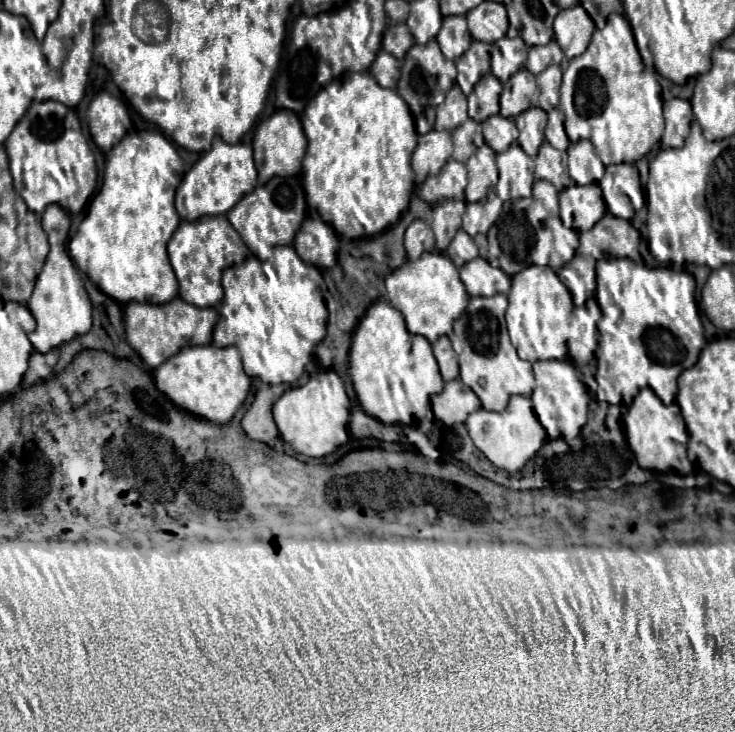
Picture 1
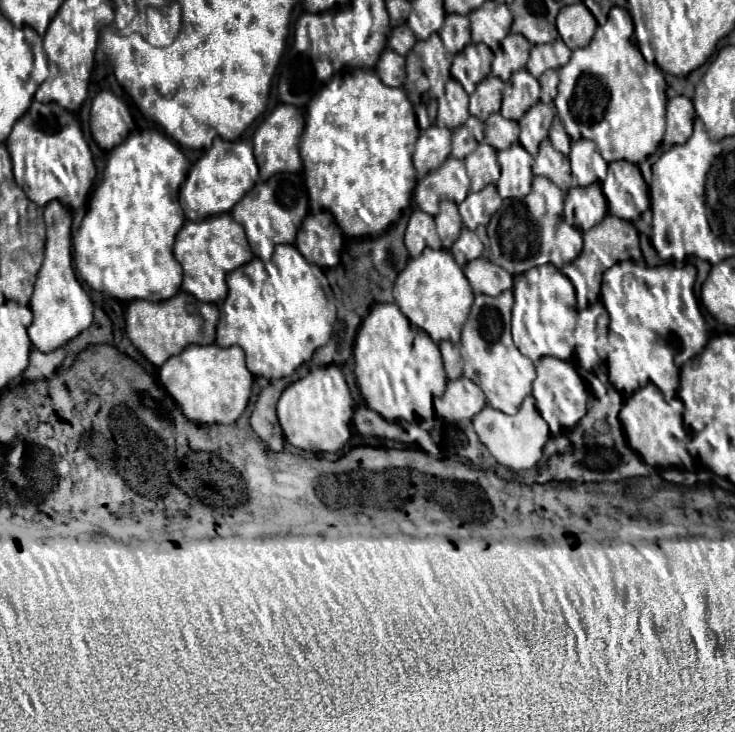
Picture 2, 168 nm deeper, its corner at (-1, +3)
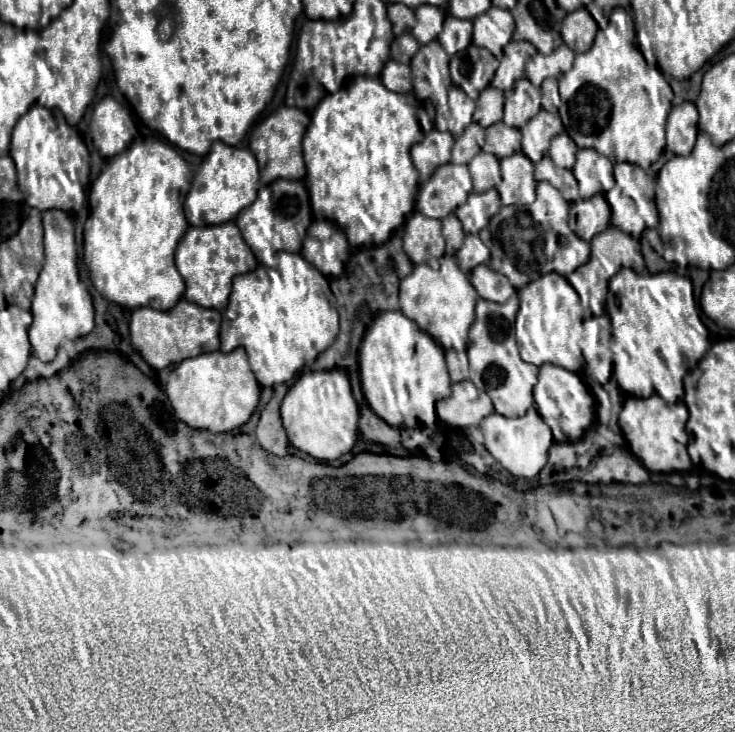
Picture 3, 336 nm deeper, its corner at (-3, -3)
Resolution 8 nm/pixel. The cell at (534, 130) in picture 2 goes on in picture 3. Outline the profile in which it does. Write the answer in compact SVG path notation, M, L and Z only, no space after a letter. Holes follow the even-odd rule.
M541 110L539 114L535 114L523 128L521 128L521 134L523 134L523 142L521 142L521 148L523 148L523 154L531 160L531 162L539 162L547 150L549 150L549 142L553 136L561 134L563 132L563 124L561 124L561 118L557 114L551 114L547 110Z

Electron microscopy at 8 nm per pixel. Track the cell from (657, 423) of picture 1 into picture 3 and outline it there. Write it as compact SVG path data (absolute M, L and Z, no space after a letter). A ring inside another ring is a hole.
M653 394L651 398L627 398L619 414L619 426L625 440L629 442L631 452L639 456L647 470L687 472L693 466L687 451L689 439L685 429L688 418L689 412L684 402L665 404L661 396Z

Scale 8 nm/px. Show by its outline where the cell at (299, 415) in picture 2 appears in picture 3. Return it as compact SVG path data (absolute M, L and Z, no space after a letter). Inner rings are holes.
M343 370L305 372L289 388L281 404L281 420L291 446L319 460L337 460L353 448L357 440L357 418L359 408Z

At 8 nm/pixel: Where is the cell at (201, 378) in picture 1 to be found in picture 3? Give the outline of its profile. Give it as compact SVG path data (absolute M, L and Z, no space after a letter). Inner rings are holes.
M237 348L229 354L217 350L179 362L167 378L165 392L177 418L181 418L191 428L227 432L243 426L251 418L259 402L261 386L249 370L245 350Z

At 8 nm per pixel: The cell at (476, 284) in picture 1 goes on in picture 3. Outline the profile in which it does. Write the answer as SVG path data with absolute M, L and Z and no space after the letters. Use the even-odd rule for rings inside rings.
M487 264L475 266L471 270L471 284L481 298L491 302L507 302L515 294L515 288L507 280L507 276L491 270Z

